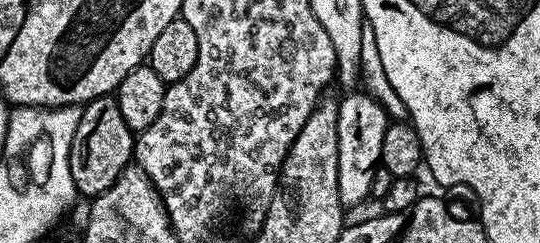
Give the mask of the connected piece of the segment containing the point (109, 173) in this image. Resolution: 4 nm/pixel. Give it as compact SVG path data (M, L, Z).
M116 97L95 98L84 103L79 128L75 128L69 153L71 180L78 195L96 196L107 192L107 188L111 188L111 184L119 180L119 172L130 165L134 154L135 134L127 128L127 120L123 120L123 112L119 112Z

